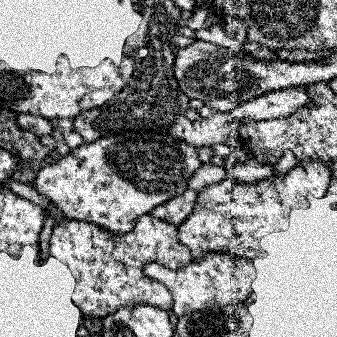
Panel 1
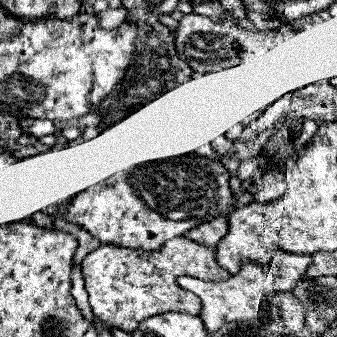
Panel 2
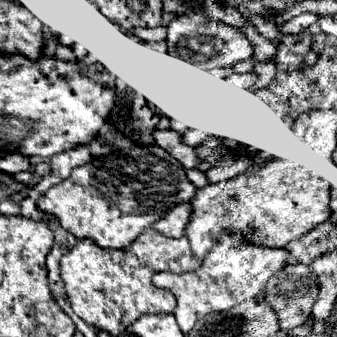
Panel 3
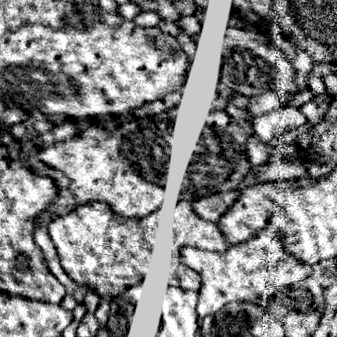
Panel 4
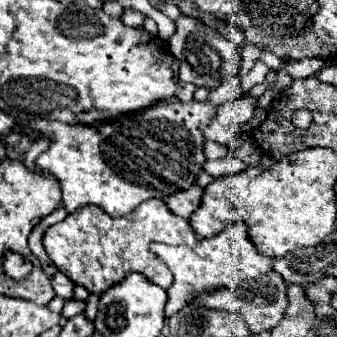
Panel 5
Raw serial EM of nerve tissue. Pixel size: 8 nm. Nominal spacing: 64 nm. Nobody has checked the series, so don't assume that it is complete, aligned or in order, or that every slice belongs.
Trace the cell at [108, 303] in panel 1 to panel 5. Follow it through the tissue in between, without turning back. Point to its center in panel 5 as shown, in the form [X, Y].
[96, 251]

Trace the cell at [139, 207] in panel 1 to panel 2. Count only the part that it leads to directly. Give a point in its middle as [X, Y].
[149, 203]

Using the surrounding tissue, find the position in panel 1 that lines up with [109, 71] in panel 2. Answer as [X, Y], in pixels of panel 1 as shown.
[108, 87]

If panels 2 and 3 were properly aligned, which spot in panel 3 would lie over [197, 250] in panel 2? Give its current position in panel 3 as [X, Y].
[166, 245]

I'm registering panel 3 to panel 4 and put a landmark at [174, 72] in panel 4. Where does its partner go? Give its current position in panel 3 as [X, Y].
[124, 102]

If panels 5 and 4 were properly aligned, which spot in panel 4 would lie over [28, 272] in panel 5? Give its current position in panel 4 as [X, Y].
[38, 266]

